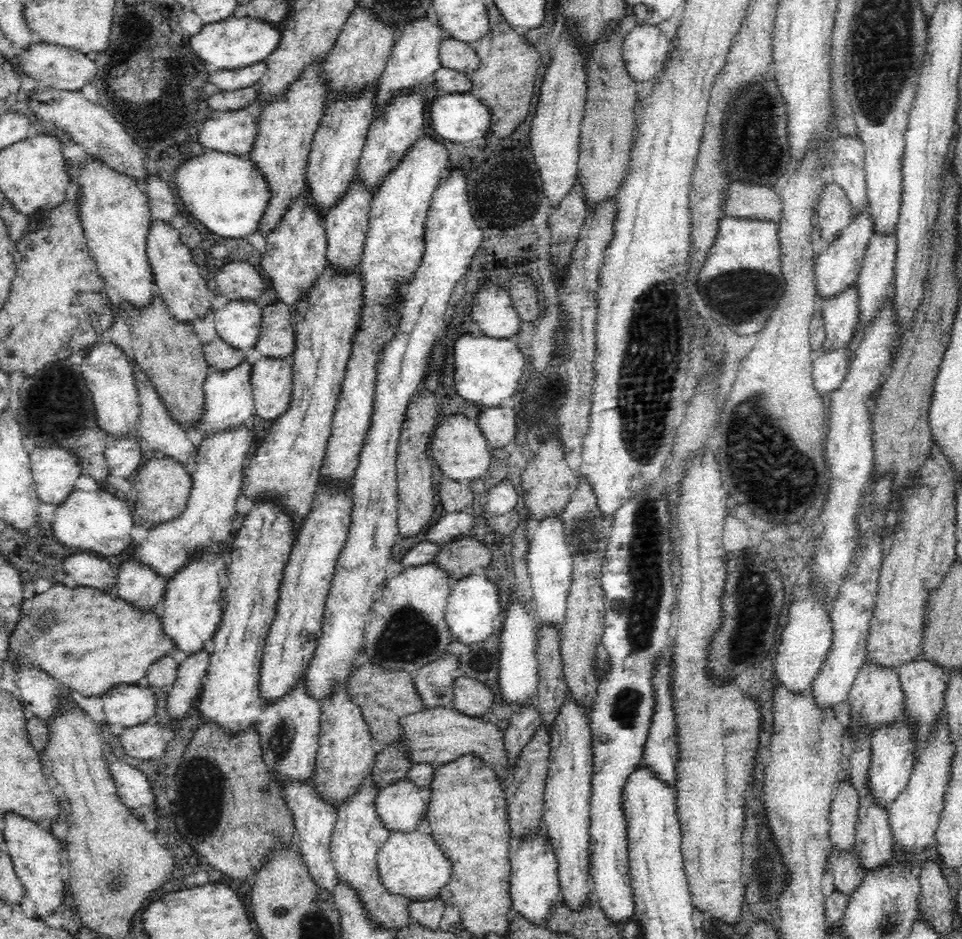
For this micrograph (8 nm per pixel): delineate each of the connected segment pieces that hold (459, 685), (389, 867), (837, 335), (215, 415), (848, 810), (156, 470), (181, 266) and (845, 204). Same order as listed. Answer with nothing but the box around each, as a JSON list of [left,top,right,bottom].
[[453,673,494,718],[377,830,452,900],[818,283,862,351],[195,360,255,439],[830,780,859,850],[133,454,192,524],[147,221,212,325],[816,182,851,243]]

